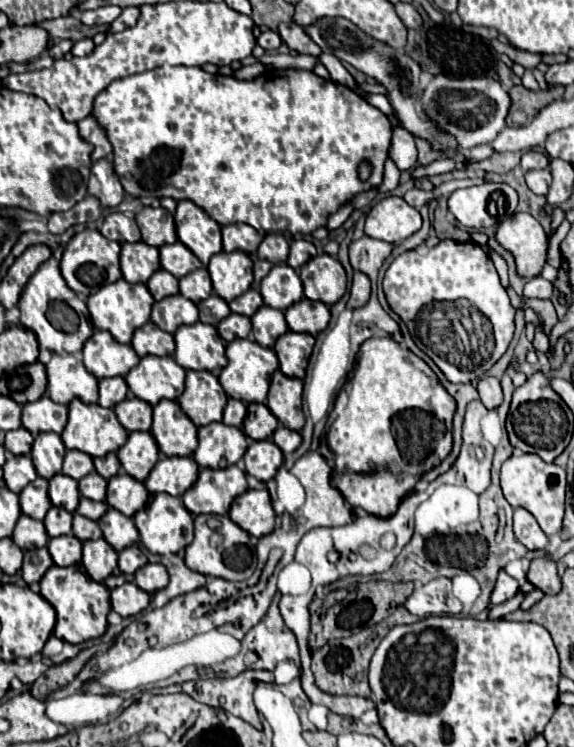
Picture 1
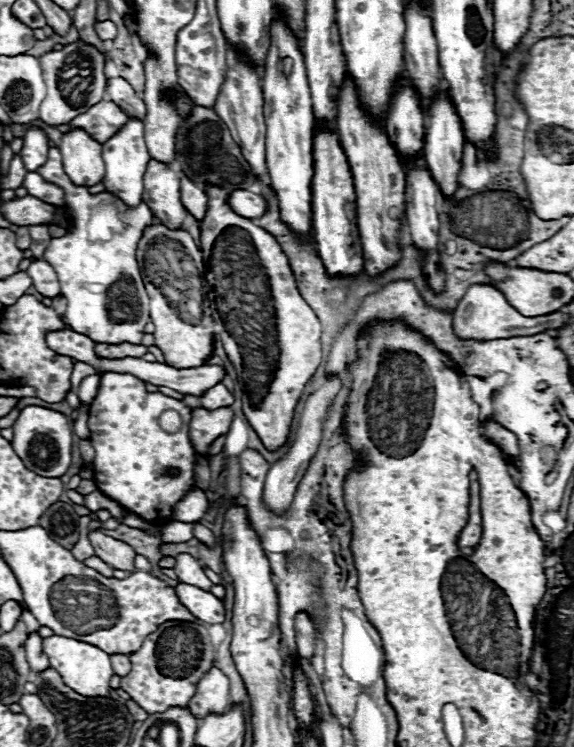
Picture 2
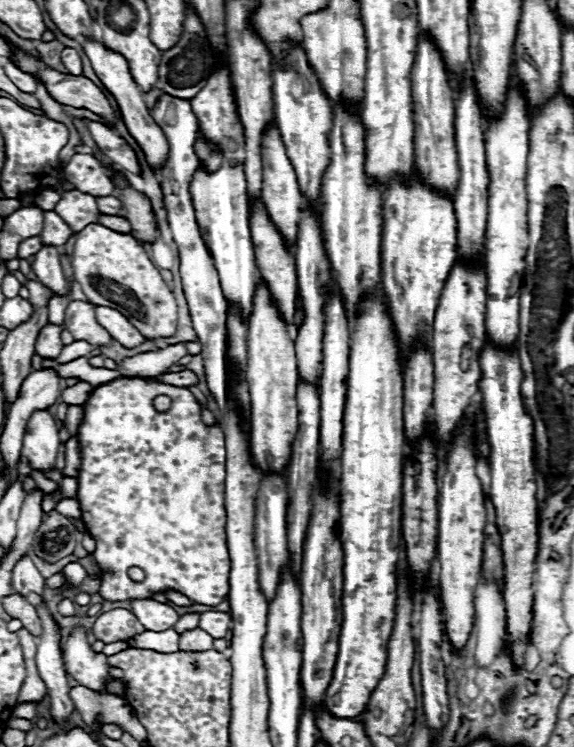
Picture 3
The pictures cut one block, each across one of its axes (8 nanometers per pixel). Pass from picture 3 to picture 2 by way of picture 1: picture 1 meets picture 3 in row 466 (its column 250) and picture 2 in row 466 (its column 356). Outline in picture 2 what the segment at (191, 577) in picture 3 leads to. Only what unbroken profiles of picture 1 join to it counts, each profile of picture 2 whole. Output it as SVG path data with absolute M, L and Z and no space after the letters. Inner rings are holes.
M104 372L100 376L98 394L90 404L90 442L96 450L94 482L98 490L116 500L128 512L140 518L162 524L172 520L174 504L182 500L194 486L196 450L188 438L192 410L162 392L148 392L146 384L132 374ZM164 410L176 410L182 416L180 432L168 434L160 428L158 416ZM166 468L178 468L178 476L164 476Z

